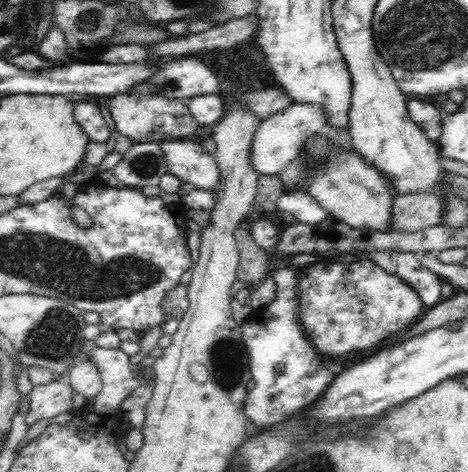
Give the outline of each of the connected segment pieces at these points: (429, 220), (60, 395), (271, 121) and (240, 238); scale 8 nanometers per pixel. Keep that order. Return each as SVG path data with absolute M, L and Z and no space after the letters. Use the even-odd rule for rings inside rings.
M428 191L397 195L392 200L390 217L394 232L415 233L440 225L444 218L444 199Z
M50 382L34 386L29 393L30 412L26 424L30 427L40 420L52 419L63 413L74 413L72 389L61 382Z
M293 102L288 108L260 122L258 130L254 132L252 146L250 146L250 153L252 153L250 161L257 174L259 176L279 175L285 166L298 156L304 140L325 129L326 115L324 114L326 111L322 105Z
M247 227L235 228L233 235L239 250L237 280L245 285L263 282L270 254L255 243Z

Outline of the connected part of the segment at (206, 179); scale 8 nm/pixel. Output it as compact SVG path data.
M180 138L167 139L159 145L169 174L196 188L216 192L220 172L214 155L208 154L202 143Z

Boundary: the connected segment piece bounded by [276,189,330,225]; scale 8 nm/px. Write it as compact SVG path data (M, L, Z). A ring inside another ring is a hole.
M298 189L285 192L276 202L277 210L290 212L298 218L298 222L304 224L320 224L330 215L312 195Z

